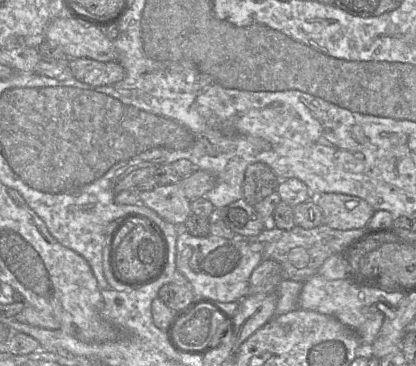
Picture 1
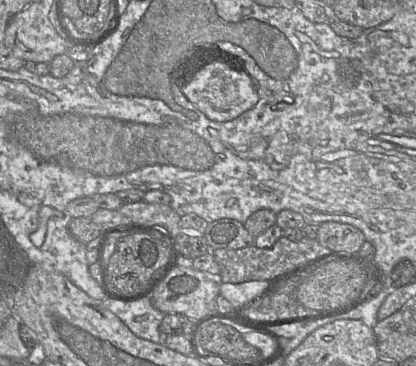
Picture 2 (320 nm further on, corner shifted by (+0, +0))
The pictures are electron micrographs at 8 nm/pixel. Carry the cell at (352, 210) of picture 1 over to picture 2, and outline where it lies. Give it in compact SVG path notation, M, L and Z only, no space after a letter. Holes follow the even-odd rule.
M325 221L318 226L317 238L318 242L331 252L327 254L337 254L342 256L355 256L360 250L366 238L364 233L349 223L339 221Z

